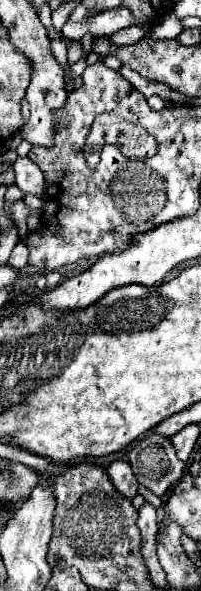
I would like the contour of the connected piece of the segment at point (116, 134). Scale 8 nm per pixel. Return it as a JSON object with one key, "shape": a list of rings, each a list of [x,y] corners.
{"shape":[[[103,113],[91,125],[91,133],[85,143],[85,159],[89,167],[97,167],[99,153],[105,145],[117,145],[131,159],[151,157],[158,149],[155,138],[143,127],[123,121],[115,113]]]}

